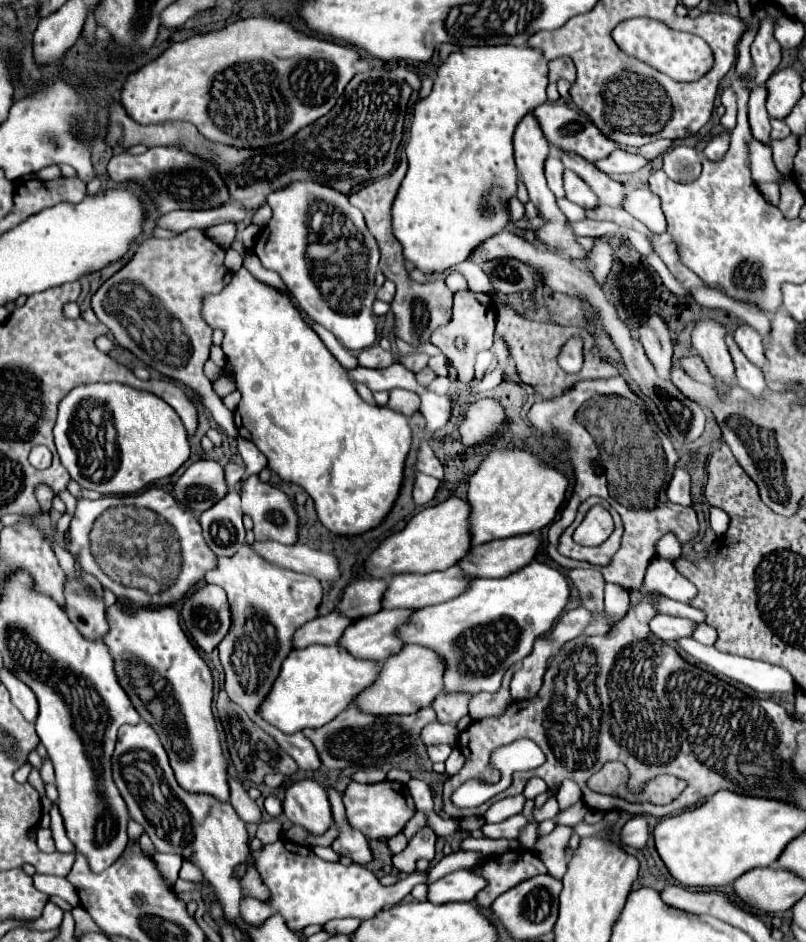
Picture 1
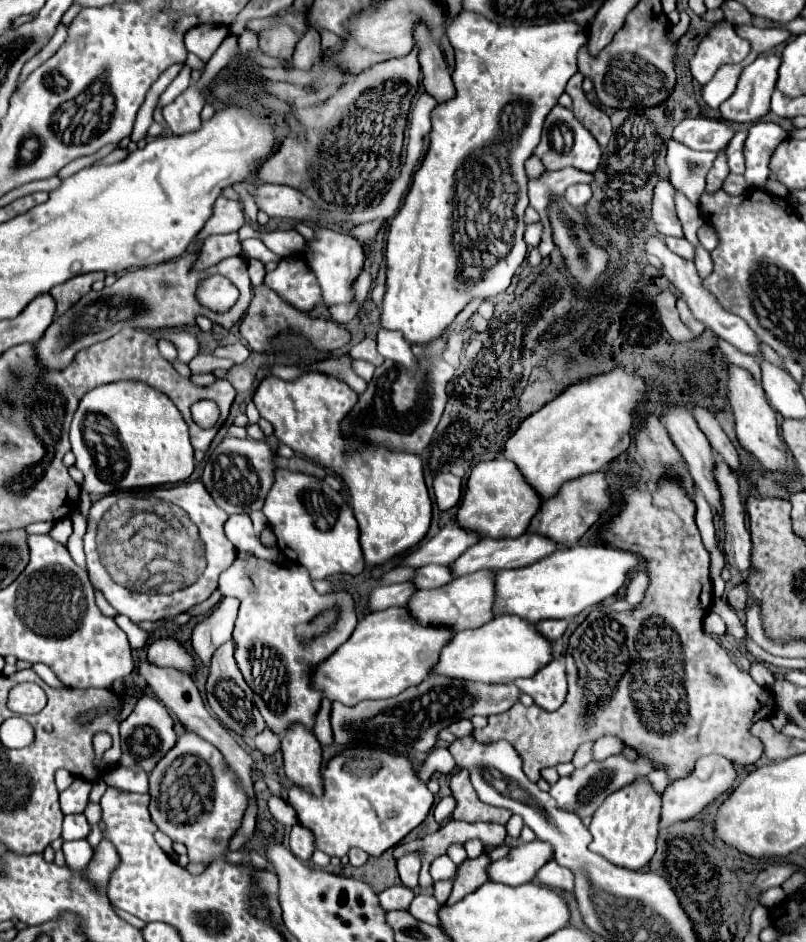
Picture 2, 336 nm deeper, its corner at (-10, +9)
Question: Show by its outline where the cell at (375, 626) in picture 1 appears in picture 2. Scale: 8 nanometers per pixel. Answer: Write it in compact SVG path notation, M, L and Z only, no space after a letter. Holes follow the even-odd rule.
M479 570L475 574L467 574L455 578L453 582L433 588L433 590L417 590L407 602L407 610L421 626L447 626L455 632L465 628L477 628L489 620L493 620L493 570Z

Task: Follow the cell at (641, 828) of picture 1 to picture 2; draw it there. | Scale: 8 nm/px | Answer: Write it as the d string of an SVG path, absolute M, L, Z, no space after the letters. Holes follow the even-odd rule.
M709 754L697 760L697 766L693 774L687 778L671 782L665 792L661 794L663 806L661 806L661 826L671 826L671 822L683 822L687 818L693 818L699 814L711 800L715 800L721 792L727 792L735 780L735 768L727 758L721 758L717 754Z

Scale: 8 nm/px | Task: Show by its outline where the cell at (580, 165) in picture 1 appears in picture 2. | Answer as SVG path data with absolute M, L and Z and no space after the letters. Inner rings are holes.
M659 180L653 190L653 202L651 202L651 222L655 224L655 230L663 236L675 236L683 238L681 222L675 214L675 202L673 202L673 186L669 180Z

